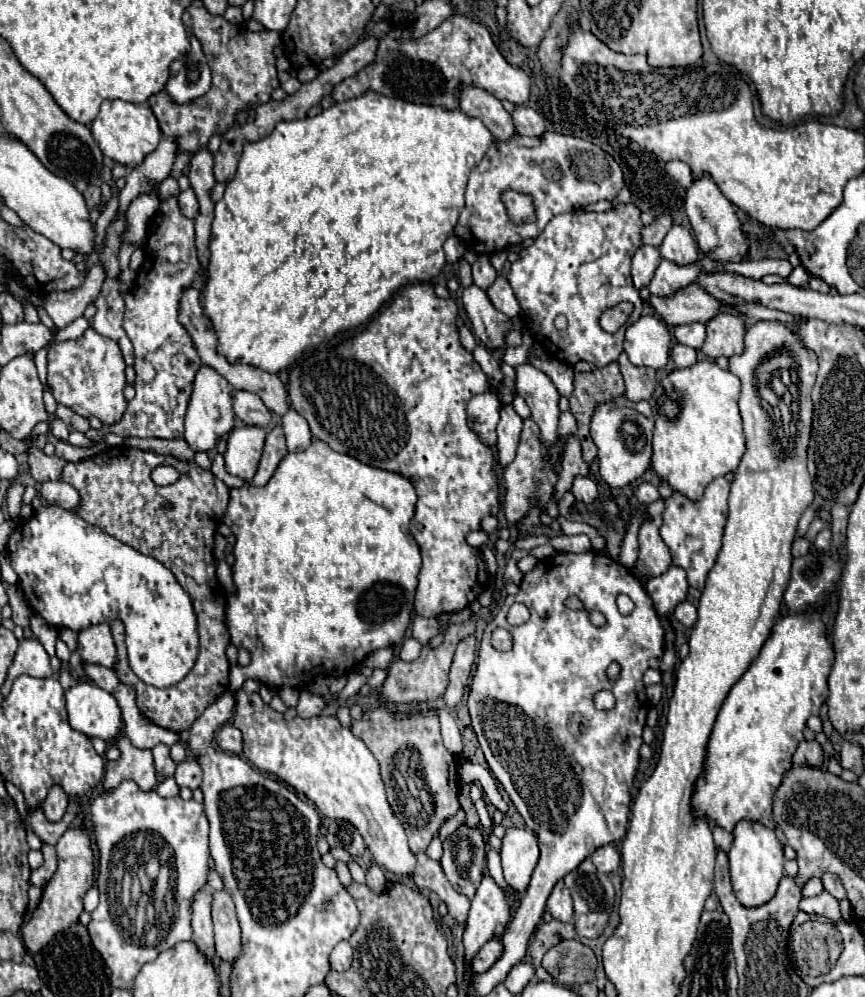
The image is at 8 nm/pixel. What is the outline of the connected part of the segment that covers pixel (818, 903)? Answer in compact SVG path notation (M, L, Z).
M822 892L820 896L814 896L814 898L802 898L800 910L808 912L808 914L822 914L832 922L846 922L840 914L838 900L834 896L830 896L828 892Z

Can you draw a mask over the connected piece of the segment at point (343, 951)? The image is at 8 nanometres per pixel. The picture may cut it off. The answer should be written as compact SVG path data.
M340 942L332 954L330 954L330 962L332 966L350 966L352 964L352 958L354 958L354 950L348 942Z

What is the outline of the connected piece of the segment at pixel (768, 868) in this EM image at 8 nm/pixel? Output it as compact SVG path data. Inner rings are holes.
M742 820L736 824L732 834L734 834L734 840L732 840L732 848L728 852L728 860L730 860L730 876L732 876L734 894L736 894L738 902L748 908L766 904L776 894L778 882L784 876L782 844L780 844L776 832L760 822Z

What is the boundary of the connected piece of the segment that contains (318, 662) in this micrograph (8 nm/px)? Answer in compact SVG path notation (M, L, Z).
M312 440L312 444L304 452L288 452L282 462L278 464L274 476L270 482L262 488L254 488L252 484L246 484L242 488L230 490L230 502L228 510L222 518L226 526L232 528L232 534L236 536L234 544L234 556L236 562L232 566L234 570L234 584L236 584L236 596L228 596L228 608L226 608L226 626L232 636L232 644L238 648L248 648L252 652L252 662L248 666L232 666L230 668L230 690L236 692L242 688L246 680L256 680L262 684L272 684L276 688L292 686L292 688L304 688L314 674L332 672L332 670L354 670L364 662L364 658L386 646L396 646L402 642L404 632L410 624L410 610L416 594L418 584L418 572L420 572L420 548L416 540L412 540L410 534L410 520L416 512L416 490L414 484L398 474L388 472L382 468L368 466L348 454L334 452L328 444L322 440Z

